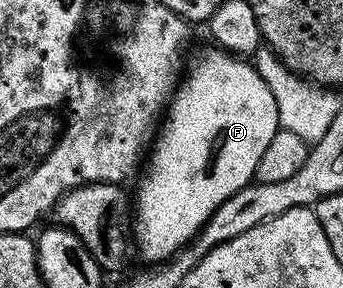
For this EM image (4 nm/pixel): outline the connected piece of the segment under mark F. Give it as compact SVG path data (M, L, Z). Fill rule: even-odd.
M220 48L212 49L194 64L189 75L188 72L184 75L183 81L168 99L167 117L160 123L155 145L147 154L149 174L140 175L131 234L136 242L136 253L138 250L147 261L153 262L149 264L168 262L196 238L223 200L254 181L263 151L279 129L275 97L255 66L236 54Z

